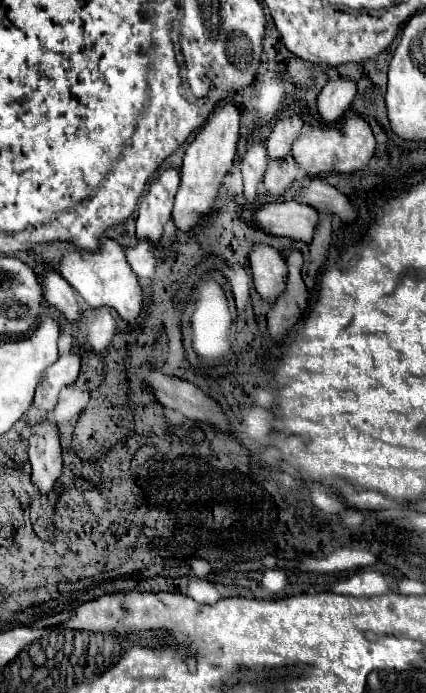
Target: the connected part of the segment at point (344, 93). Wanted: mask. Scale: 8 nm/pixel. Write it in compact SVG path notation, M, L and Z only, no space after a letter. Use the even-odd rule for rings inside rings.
M332 80L318 96L318 114L324 122L336 122L350 106L352 94L356 94L356 84L352 80Z

